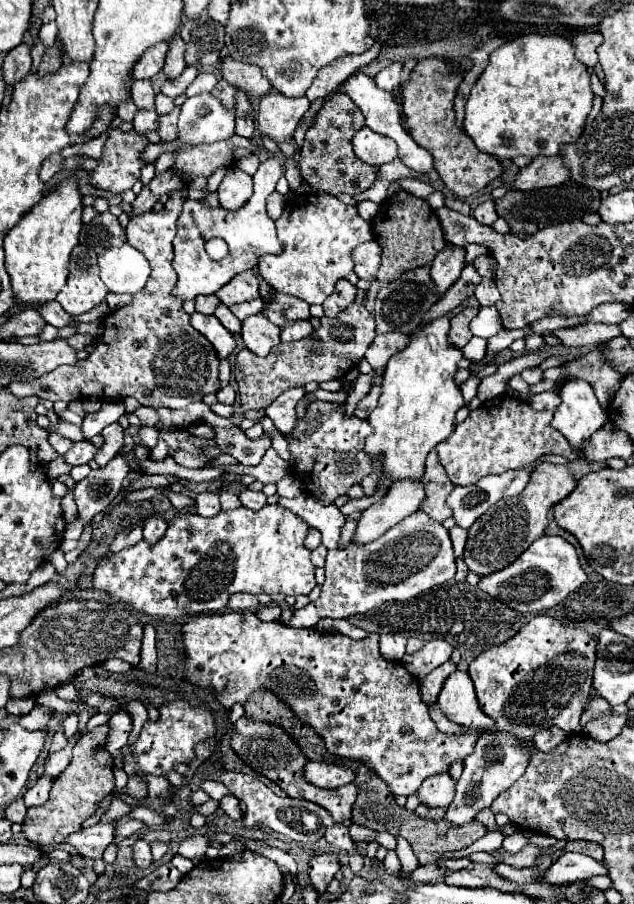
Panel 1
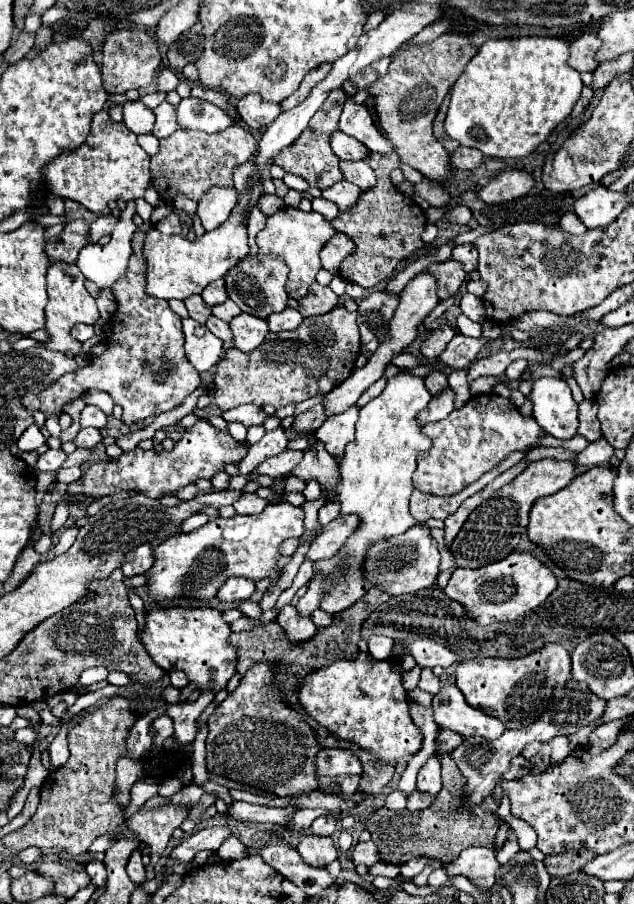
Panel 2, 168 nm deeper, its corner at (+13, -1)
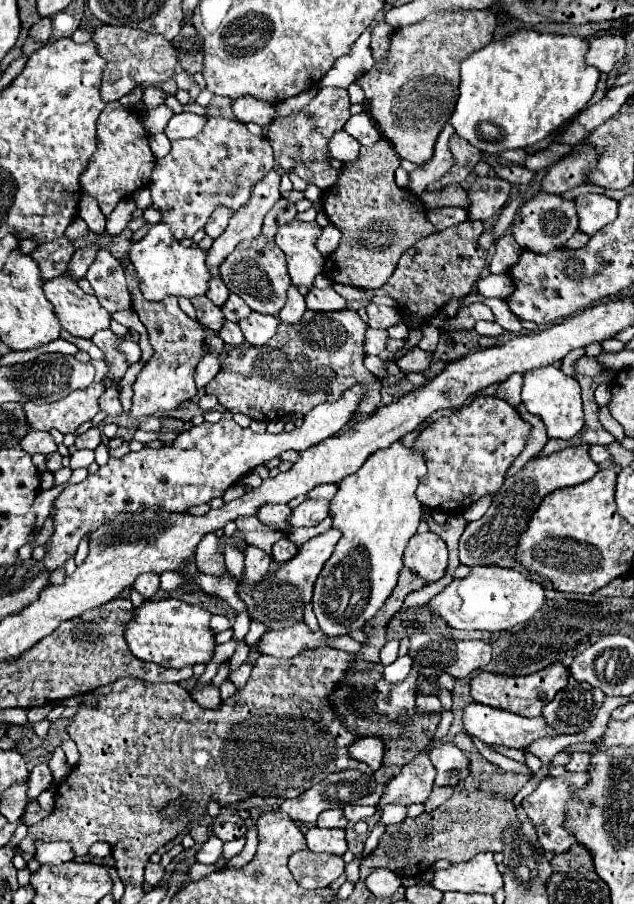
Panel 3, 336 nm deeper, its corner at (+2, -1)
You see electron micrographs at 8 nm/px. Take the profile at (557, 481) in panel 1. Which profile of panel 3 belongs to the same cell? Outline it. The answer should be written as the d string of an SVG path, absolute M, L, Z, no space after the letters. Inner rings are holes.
M587 445L571 447L565 451L553 453L549 457L529 461L519 473L515 473L503 483L503 487L495 493L487 513L465 527L465 533L461 535L461 541L459 541L459 561L469 567L497 565L501 559L513 555L517 551L517 543L519 543L519 537L523 535L523 529L527 529L529 519L539 507L539 503L543 501L543 497L557 489L565 489L565 487L589 481L597 471L599 467L591 461L587 453Z

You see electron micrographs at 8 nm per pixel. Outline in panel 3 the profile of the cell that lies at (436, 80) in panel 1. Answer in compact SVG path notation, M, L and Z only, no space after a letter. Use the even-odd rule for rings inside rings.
M457 11L457 13L439 13L429 15L423 23L397 29L391 37L391 49L387 63L383 67L373 67L363 77L359 77L359 85L365 91L365 99L369 103L371 117L381 127L387 141L393 143L401 159L413 161L415 165L423 165L433 157L433 147L437 135L441 133L443 125L449 121L457 97L459 97L459 63L479 49L483 49L493 39L493 31L497 27L497 19L493 11Z

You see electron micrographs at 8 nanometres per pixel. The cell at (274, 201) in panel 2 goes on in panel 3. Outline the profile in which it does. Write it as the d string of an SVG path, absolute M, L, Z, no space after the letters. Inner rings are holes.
M281 197L273 205L273 209L265 215L261 235L255 237L253 241L239 243L239 247L235 247L235 251L221 265L221 279L227 285L227 289L231 293L243 297L243 301L257 313L267 313L267 315L277 317L287 301L287 289L291 287L291 279L289 279L287 263L285 263L287 259L285 259L283 251L277 247L277 243L273 241L273 237L275 237L275 231L281 225L295 219L295 215L297 215L295 205L291 201L287 201L285 197Z

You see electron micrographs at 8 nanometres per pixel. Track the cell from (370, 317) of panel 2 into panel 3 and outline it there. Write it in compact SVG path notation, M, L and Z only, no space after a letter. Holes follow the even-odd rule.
M367 305L367 315L369 315L369 327L371 329L389 329L391 325L397 325L401 321L401 315L395 307L385 307L385 305Z

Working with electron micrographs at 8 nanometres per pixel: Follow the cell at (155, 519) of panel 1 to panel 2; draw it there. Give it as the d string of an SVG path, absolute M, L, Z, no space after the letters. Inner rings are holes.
M142 545L136 551L132 551L132 555L128 555L128 561L122 565L122 573L124 577L134 577L134 575L144 575L144 571L148 571L154 563L150 545Z

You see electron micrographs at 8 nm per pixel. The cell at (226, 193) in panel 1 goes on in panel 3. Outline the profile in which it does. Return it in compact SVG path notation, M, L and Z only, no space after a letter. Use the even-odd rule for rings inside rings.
M217 207L217 209L213 211L213 215L209 217L207 225L205 225L205 233L207 233L209 237L217 239L217 237L227 229L227 223L229 223L229 219L231 219L233 213L235 213L235 211L231 211L229 207Z

